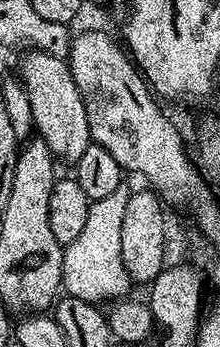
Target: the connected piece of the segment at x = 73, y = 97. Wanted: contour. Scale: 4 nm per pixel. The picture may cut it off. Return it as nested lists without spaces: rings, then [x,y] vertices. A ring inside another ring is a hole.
[[[28,50],[18,74],[28,91],[30,106],[38,138],[49,145],[56,160],[64,159],[74,165],[91,144],[89,117],[85,117],[85,101],[73,81],[73,73],[66,58],[51,56],[48,51]]]

